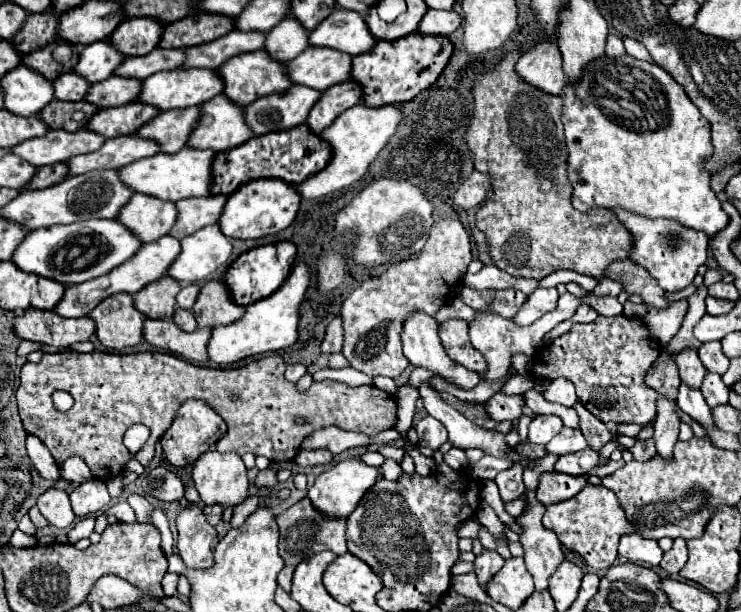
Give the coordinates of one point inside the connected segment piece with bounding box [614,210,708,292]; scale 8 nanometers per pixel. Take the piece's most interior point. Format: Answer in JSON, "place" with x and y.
{"place":[672,255]}

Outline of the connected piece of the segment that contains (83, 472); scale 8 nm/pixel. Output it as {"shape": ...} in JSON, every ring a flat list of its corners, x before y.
{"shape":[[70,456,68,460,64,460,58,466,58,470,60,470,60,478,70,480,70,482,76,482,76,484,96,480,94,474,92,474,92,470,86,466,86,462,80,456]]}

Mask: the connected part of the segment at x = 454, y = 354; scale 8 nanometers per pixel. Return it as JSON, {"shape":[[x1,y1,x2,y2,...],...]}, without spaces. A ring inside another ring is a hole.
{"shape":[[448,320,448,322,440,324,438,334,440,334,446,354,454,362,460,362,462,366,466,366,468,370,474,370,478,374,484,372,484,358,480,358,480,354,476,354,474,346,470,344,466,320]]}

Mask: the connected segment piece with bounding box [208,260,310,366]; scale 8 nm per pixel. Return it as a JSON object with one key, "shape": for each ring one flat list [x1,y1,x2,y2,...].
{"shape":[[298,260,296,266,292,268,292,274,280,286,280,290,276,290,276,294,246,306,244,316,234,324,218,326,212,330,212,338,208,342,210,360,220,366,228,366,254,354,268,354,268,352,278,352,294,346,298,340,300,308,308,286,310,286,310,266,304,260]]}

